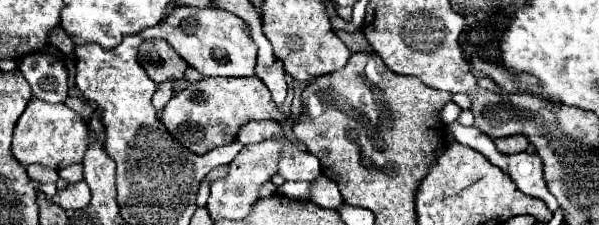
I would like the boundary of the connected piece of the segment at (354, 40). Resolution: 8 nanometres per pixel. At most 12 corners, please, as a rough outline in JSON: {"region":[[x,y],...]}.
{"region":[[337,31],[341,41],[355,51],[373,51],[363,31]]}

